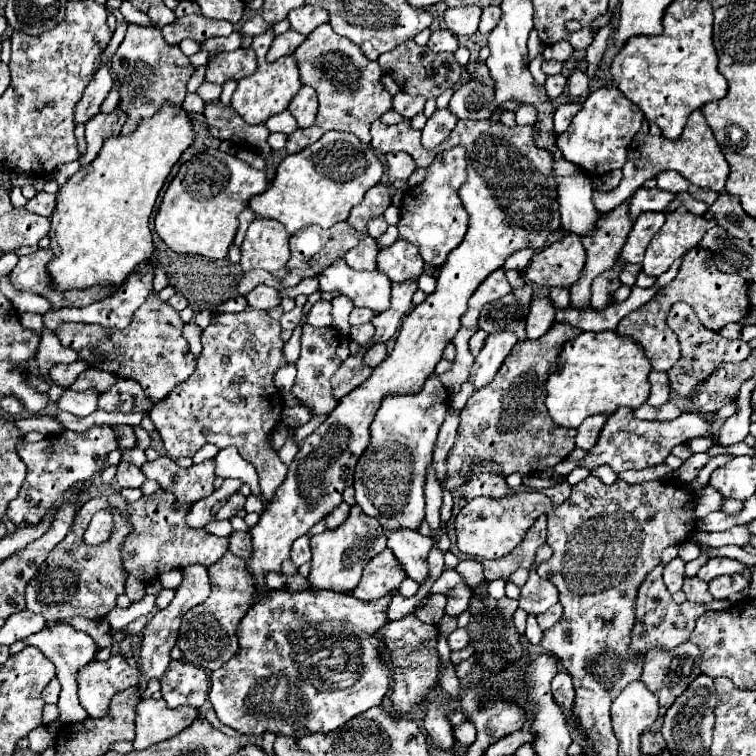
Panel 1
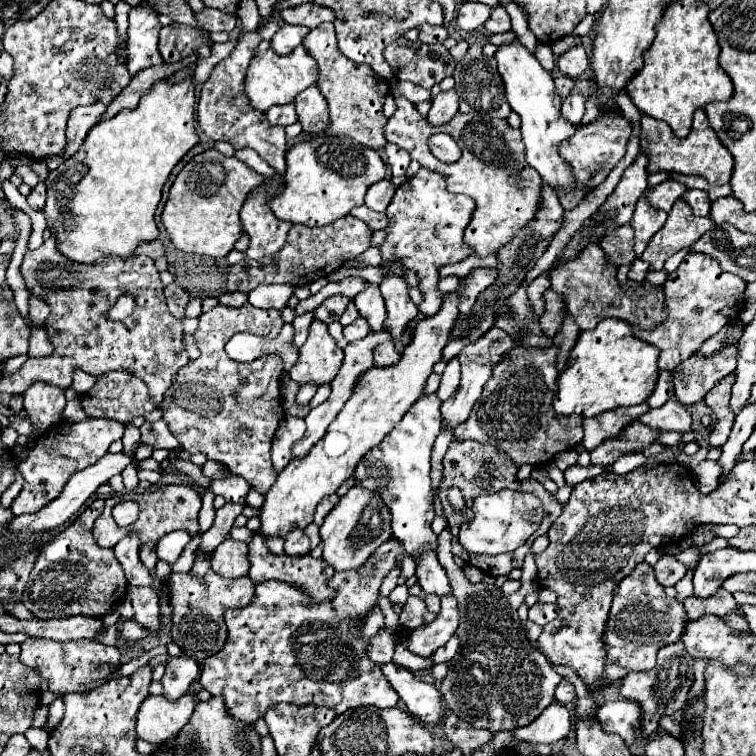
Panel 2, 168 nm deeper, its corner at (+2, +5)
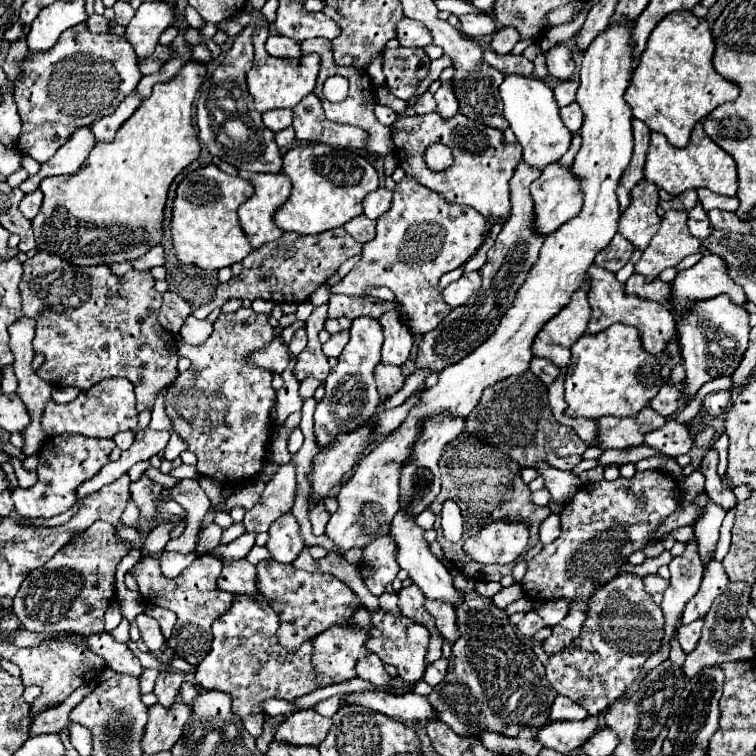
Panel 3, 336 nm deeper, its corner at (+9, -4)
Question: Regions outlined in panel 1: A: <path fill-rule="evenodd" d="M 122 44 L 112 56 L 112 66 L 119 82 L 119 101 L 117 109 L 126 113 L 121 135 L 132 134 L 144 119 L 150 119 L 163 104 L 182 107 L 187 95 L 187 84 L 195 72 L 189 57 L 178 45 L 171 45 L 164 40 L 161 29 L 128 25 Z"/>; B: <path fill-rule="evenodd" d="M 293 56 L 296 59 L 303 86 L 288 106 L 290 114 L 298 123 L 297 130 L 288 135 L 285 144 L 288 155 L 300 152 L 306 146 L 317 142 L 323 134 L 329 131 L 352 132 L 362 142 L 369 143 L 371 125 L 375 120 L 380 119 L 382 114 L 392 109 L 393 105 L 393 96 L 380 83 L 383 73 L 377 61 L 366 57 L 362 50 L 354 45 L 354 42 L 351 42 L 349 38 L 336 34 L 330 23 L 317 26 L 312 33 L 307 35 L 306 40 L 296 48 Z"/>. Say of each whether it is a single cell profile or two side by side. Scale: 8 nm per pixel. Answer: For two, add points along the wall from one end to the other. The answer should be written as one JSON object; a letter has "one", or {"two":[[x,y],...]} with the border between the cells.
{"A":"one","B":{"two":[[303,85],[309,85],[316,93],[317,109],[310,125],[298,127]]}}

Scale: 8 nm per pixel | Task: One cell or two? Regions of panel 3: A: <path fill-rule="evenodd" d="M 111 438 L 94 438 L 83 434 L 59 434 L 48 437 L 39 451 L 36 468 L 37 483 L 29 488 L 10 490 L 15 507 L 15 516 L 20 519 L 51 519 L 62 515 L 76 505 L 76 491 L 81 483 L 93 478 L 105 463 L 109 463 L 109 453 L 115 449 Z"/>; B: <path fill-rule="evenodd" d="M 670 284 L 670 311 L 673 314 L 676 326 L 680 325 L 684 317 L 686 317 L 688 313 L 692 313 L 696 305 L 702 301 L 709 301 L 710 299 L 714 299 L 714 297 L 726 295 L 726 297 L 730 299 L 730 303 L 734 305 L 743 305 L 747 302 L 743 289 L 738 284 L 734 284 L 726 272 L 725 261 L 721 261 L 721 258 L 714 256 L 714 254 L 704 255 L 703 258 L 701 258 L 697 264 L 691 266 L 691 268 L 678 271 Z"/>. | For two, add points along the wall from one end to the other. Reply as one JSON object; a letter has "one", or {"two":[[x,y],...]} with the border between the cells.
{"A":"one","B":"one"}

